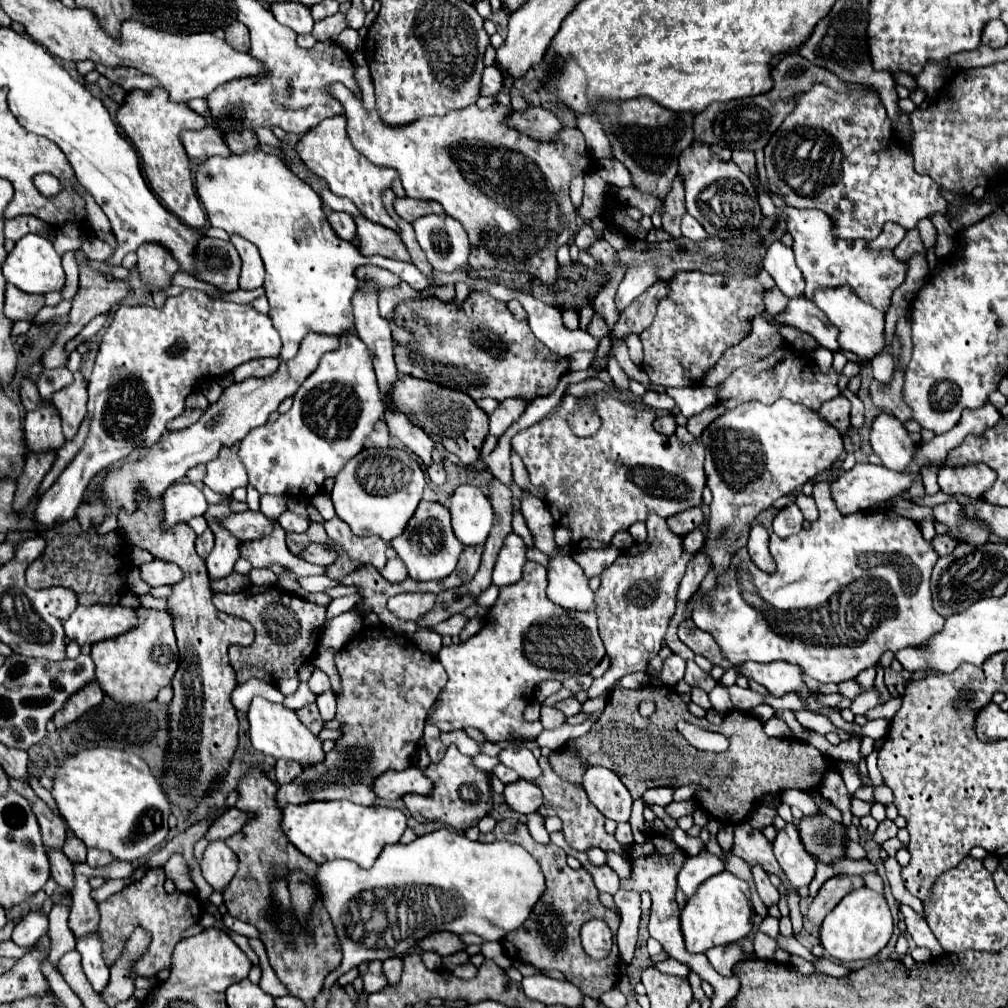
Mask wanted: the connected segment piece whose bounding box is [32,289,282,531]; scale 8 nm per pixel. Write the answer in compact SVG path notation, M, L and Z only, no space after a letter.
M184 289L178 297L168 297L160 311L148 305L120 305L112 325L104 333L100 351L96 355L94 371L88 383L90 433L86 437L82 451L62 471L56 483L40 497L32 517L34 531L40 531L40 527L56 527L56 523L72 519L78 505L82 503L82 495L88 483L96 473L124 459L136 447L152 447L166 431L166 423L184 411L184 401L198 387L200 377L216 379L224 373L230 373L234 367L246 361L280 357L280 347L280 335L274 329L270 317L256 311L250 303L212 299L202 291Z

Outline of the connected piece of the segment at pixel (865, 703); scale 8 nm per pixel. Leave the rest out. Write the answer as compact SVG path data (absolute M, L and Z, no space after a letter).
M872 687L870 691L858 695L858 697L852 701L850 711L852 711L854 715L864 715L868 709L872 709L872 707L876 707L876 705L880 705L880 697L878 697L878 691Z

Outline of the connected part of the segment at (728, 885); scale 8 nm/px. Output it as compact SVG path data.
M722 871L706 879L692 899L686 901L686 907L680 913L680 927L684 935L686 949L690 953L704 953L716 945L728 945L744 939L752 931L752 903L750 887L746 881L738 879L730 871Z

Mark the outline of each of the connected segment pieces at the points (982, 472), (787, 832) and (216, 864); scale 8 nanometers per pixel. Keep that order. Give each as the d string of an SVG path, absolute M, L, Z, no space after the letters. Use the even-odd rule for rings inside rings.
M982 463L964 467L942 467L938 471L938 485L940 491L946 495L966 495L970 499L980 499L994 481L996 473Z
M786 823L786 827L778 831L774 839L774 853L794 889L810 885L816 873L816 861L812 861L812 857L804 851L794 823Z
M212 841L210 847L204 851L200 867L208 885L216 893L224 893L224 889L228 887L238 869L238 859L232 853L232 849L224 845L224 841Z

